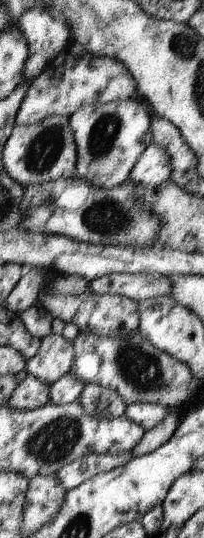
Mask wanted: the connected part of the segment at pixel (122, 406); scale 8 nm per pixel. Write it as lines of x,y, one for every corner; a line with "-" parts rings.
85,384
78,397
82,409
98,419
116,419
125,415
127,403
113,389
98,384

